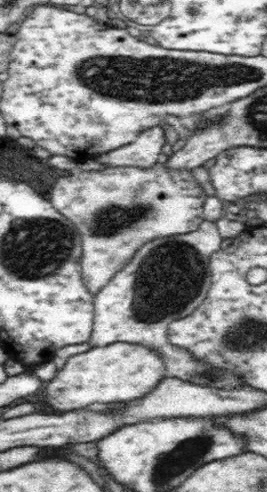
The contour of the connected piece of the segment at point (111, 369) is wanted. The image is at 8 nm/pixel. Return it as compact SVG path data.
M118 342L104 349L95 347L70 356L66 365L56 373L56 377L46 383L44 401L56 412L112 404L115 401L132 401L132 398L141 398L147 394L166 375L164 362L157 353L140 345Z

